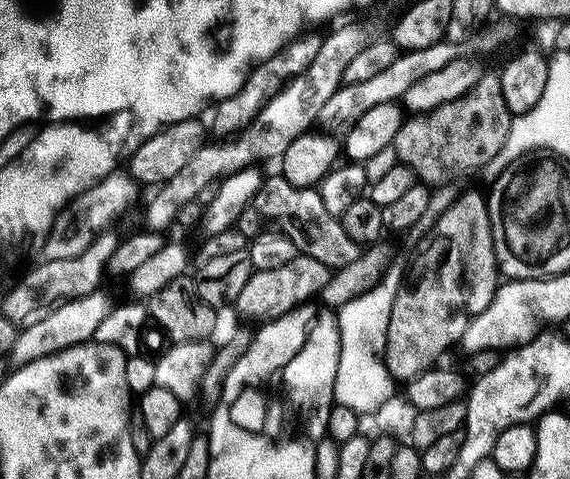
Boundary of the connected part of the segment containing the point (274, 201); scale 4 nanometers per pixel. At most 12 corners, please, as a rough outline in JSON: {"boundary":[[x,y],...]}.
{"boundary":[[266,177],[236,229],[331,268],[363,251],[316,189]]}

